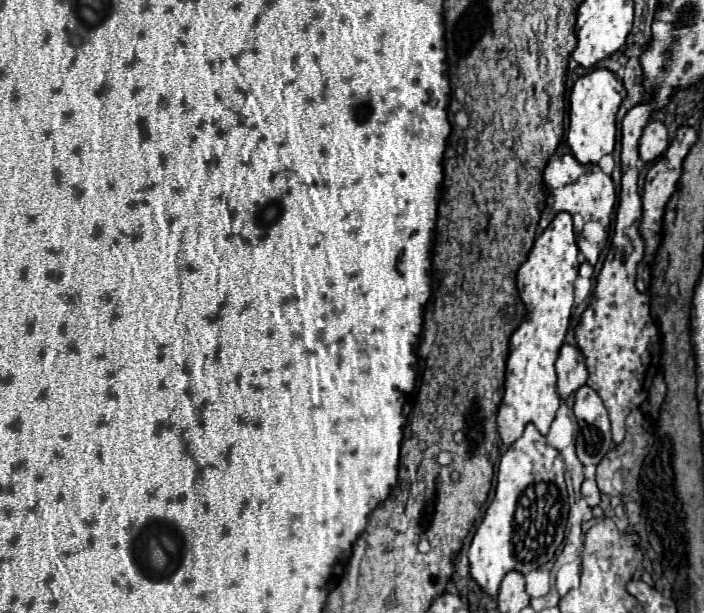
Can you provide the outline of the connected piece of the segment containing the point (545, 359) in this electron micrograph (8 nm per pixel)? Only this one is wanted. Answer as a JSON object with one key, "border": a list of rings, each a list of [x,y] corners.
{"border":[[[561,213],[535,239],[535,245],[529,251],[527,261],[517,271],[517,289],[519,289],[519,297],[525,305],[525,317],[519,323],[519,327],[515,329],[515,333],[511,335],[511,341],[509,341],[511,351],[509,351],[509,359],[507,359],[505,395],[503,395],[503,401],[501,401],[501,407],[499,407],[499,415],[497,415],[499,437],[501,437],[503,445],[507,445],[507,447],[513,445],[523,435],[527,423],[533,423],[539,429],[541,435],[547,435],[549,427],[555,419],[555,413],[561,405],[561,399],[559,399],[557,389],[555,389],[555,383],[557,383],[555,361],[559,357],[565,335],[569,331],[571,307],[573,307],[573,283],[577,279],[577,273],[579,273],[579,251],[577,251],[577,243],[575,243],[573,221],[571,221],[569,213]]]}

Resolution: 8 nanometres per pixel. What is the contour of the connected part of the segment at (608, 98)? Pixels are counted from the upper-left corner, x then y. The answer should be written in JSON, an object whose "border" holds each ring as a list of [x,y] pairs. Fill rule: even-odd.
{"border":[[[595,69],[593,73],[579,77],[571,89],[569,131],[567,143],[581,165],[595,165],[603,155],[611,155],[617,137],[617,111],[627,91],[617,77],[607,69]]]}

